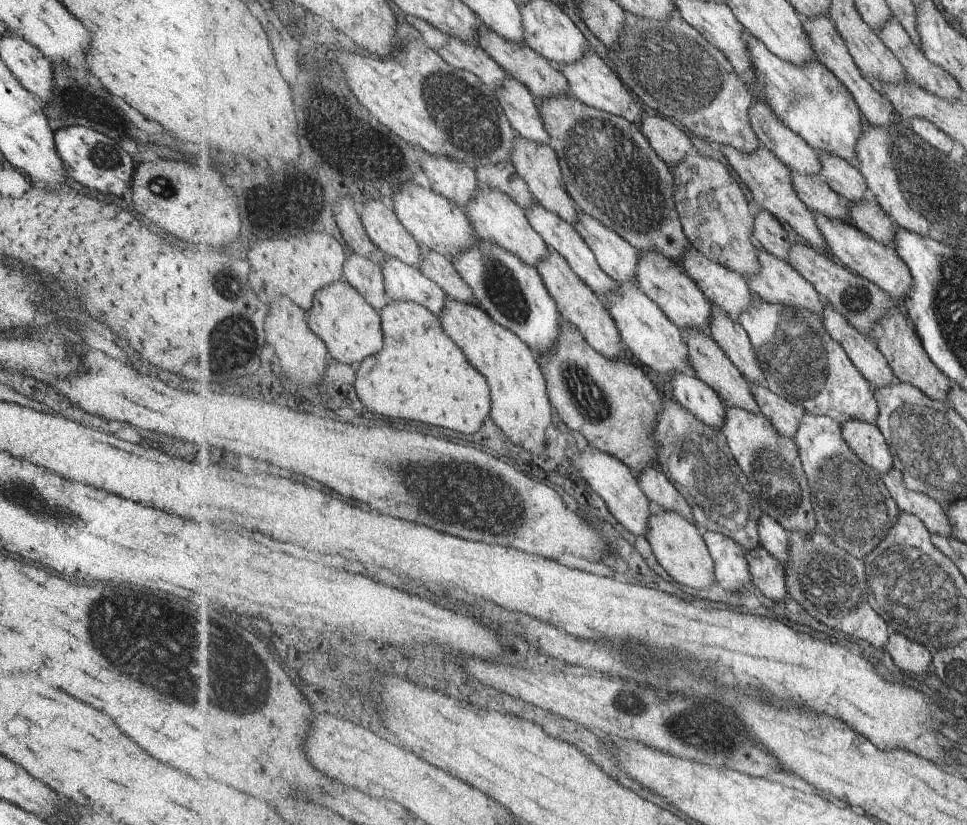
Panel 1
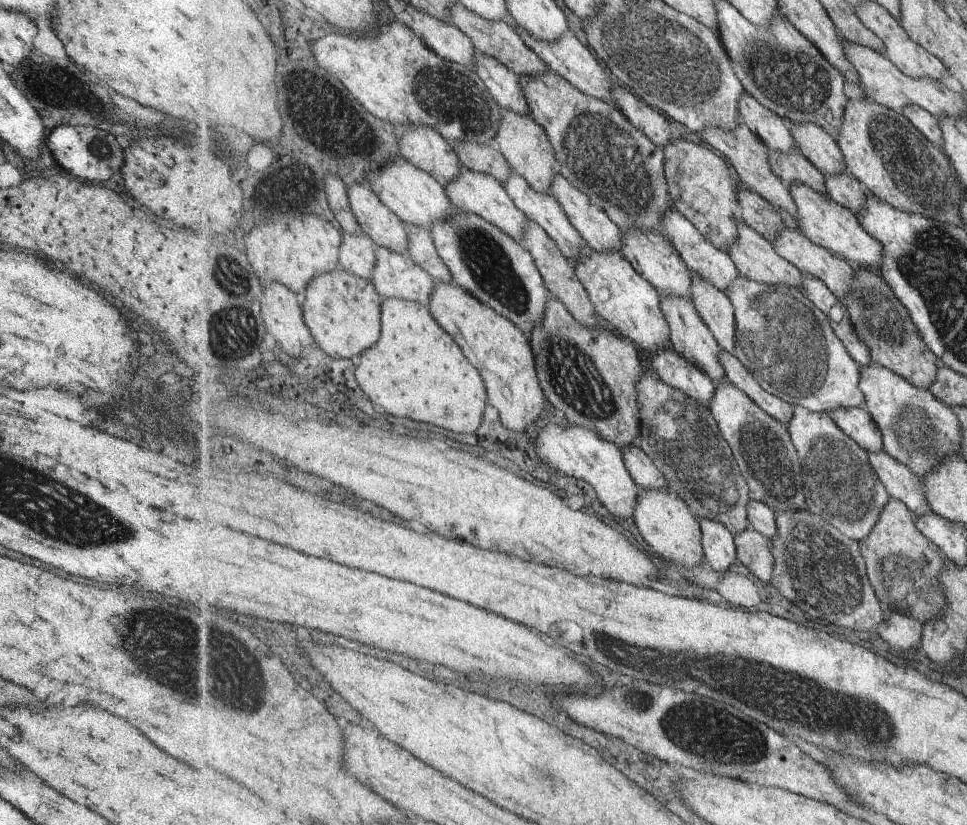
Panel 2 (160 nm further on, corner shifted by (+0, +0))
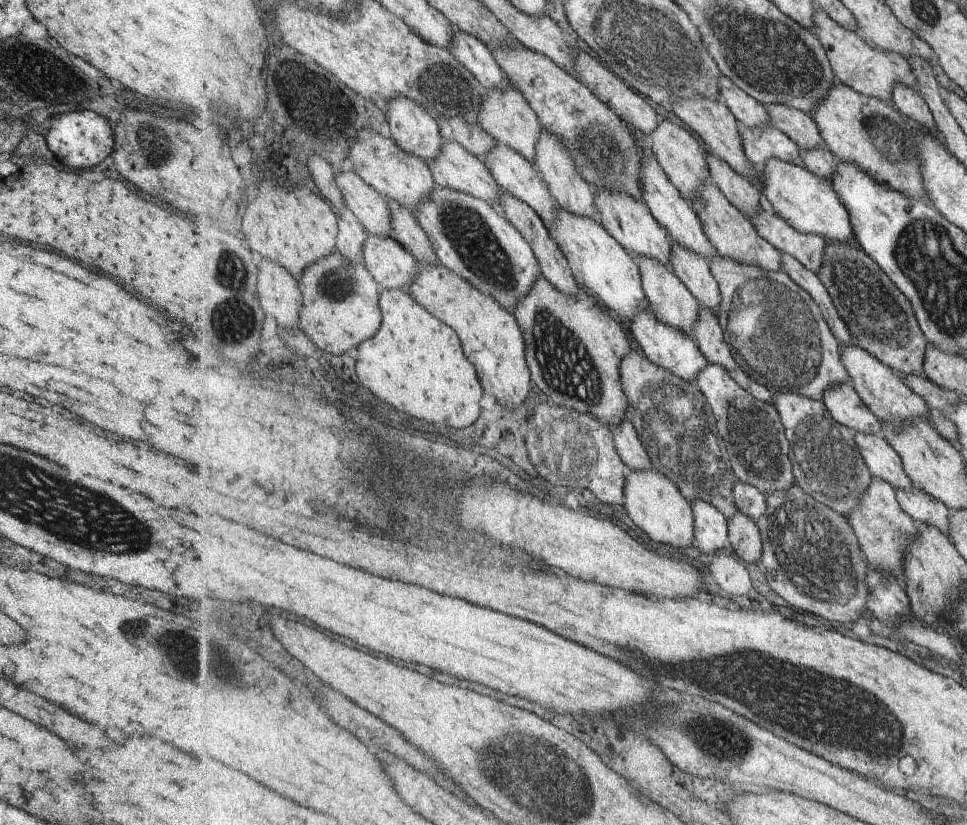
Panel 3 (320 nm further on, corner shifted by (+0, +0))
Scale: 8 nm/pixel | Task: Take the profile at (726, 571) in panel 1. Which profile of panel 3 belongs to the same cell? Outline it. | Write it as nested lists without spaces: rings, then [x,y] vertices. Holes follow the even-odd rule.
[[[706,500],[692,502],[695,519],[695,544],[703,554],[730,549],[728,516]]]

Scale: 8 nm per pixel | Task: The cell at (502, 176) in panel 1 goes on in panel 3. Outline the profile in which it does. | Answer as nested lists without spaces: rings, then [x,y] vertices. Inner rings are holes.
[[[457,115],[455,118],[439,118],[438,124],[445,141],[459,142],[479,159],[489,158],[491,150],[498,145],[493,136],[488,134],[480,124],[471,126],[461,115]]]

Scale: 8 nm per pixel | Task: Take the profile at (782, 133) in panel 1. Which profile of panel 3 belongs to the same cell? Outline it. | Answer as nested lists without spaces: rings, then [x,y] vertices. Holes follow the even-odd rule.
[[[725,75],[720,78],[720,94],[729,110],[747,126],[762,127],[771,123],[766,107]]]

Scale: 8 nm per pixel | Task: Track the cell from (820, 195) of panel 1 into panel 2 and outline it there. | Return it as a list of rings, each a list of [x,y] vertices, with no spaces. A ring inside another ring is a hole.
[[[770,149],[770,164],[786,185],[807,183],[815,190],[828,194],[825,174],[799,150],[784,153]]]

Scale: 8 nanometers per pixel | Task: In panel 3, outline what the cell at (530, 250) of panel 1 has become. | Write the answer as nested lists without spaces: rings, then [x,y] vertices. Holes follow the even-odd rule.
[[[444,140],[443,150],[441,154],[429,163],[431,173],[434,175],[436,185],[453,188],[457,192],[463,194],[471,194],[474,198],[485,200],[489,202],[499,214],[506,217],[505,210],[503,210],[503,202],[501,202],[501,194],[503,194],[502,187],[495,180],[491,170],[487,167],[485,160],[477,158],[475,154],[471,154],[465,146],[461,146],[459,142],[451,142],[451,140]]]

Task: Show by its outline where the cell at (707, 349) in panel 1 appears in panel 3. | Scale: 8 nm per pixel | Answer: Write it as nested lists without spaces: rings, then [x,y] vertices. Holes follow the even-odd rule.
[[[641,255],[636,257],[642,271],[642,285],[649,299],[651,310],[663,321],[683,329],[688,335],[692,334],[693,323],[700,313],[700,302],[687,288],[687,285],[677,276],[671,266],[657,259]]]

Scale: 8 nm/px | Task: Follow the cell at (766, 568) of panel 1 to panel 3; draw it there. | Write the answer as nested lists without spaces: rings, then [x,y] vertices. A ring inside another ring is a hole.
[[[737,510],[728,518],[730,550],[745,562],[761,564],[763,537],[759,525],[747,513]]]

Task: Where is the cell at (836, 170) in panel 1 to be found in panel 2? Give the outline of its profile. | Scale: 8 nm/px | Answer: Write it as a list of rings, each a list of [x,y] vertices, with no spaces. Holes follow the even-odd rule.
[[[809,121],[789,123],[796,146],[825,176],[847,171],[838,142],[821,125]]]

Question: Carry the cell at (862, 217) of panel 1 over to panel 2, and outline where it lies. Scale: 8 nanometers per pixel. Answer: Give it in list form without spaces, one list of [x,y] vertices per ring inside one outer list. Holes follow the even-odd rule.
[[[851,172],[835,173],[826,176],[828,194],[843,206],[850,208],[860,216],[863,205],[866,205],[867,189]]]

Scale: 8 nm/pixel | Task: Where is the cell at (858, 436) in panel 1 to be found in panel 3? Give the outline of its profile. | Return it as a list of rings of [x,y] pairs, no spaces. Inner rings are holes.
[[[839,383],[827,387],[824,401],[837,422],[865,434],[881,434],[883,422],[867,403],[863,402],[853,383]]]

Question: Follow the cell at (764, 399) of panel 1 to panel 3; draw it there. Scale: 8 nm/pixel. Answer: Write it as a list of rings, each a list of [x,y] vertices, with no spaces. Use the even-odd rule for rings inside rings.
[[[700,306],[698,319],[693,323],[691,336],[696,340],[701,352],[709,363],[722,364],[739,384],[760,401],[771,403],[773,390],[756,381],[747,374],[734,357],[732,348],[727,344],[724,330],[720,325],[718,314],[713,309]]]

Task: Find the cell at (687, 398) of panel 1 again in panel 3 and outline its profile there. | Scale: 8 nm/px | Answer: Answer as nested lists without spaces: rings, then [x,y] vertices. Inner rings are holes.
[[[653,310],[641,311],[629,326],[642,351],[657,366],[670,370],[673,374],[695,382],[699,372],[709,364],[698,347],[696,340],[683,329],[663,322]]]

